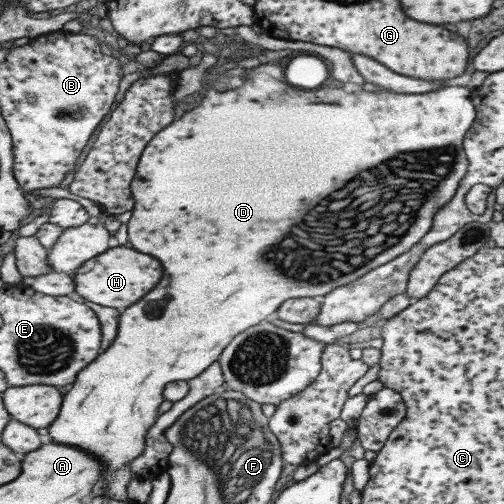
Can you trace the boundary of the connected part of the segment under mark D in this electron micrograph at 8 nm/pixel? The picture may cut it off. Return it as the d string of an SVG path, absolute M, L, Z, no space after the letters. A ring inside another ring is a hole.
M211 68L207 69L204 74L207 91L201 99L200 105L196 105L195 110L191 110L191 112L185 112L176 122L159 132L159 135L155 135L146 151L143 152L138 174L135 176L134 183L131 184L136 202L132 210L132 217L127 222L129 240L131 240L133 248L139 248L139 252L147 252L151 256L157 256L163 262L169 282L155 288L155 292L149 292L149 296L145 296L145 300L139 300L139 304L122 310L118 339L97 359L87 365L81 374L78 374L70 391L65 394L66 399L63 401L62 411L55 422L48 427L48 436L52 442L83 448L85 452L91 452L91 456L97 456L99 460L103 460L103 464L107 464L105 485L100 485L96 494L109 494L115 500L130 500L127 486L135 477L132 464L143 454L147 435L161 414L159 408L166 400L167 384L178 380L193 380L196 376L202 375L211 364L218 362L223 351L230 346L238 334L263 323L267 316L278 312L286 300L326 295L334 288L359 279L359 276L365 274L367 270L377 268L379 264L393 260L395 256L401 254L401 250L407 252L431 228L435 212L451 201L459 186L459 180L467 172L467 159L461 142L466 131L474 122L475 108L471 104L470 91L465 87L447 86L440 90L411 95L393 94L393 92L387 91L387 94L383 94L383 92L371 92L371 94L369 92L355 92L355 96L353 96L353 94L345 94L339 90L339 108L337 108L337 88L323 88L323 94L321 94L321 88L309 90L311 94L307 96L309 102L305 106L305 90L297 90L291 84L281 82L271 76L265 76L265 74L257 74L257 78L247 80L242 88L228 92L218 92L211 88L211 82L213 82ZM305 252L313 252L313 256L317 254L317 256L325 258L325 264L329 264L329 266L323 266L323 262L319 266L309 266L305 260L299 260L301 256L305 256Z

